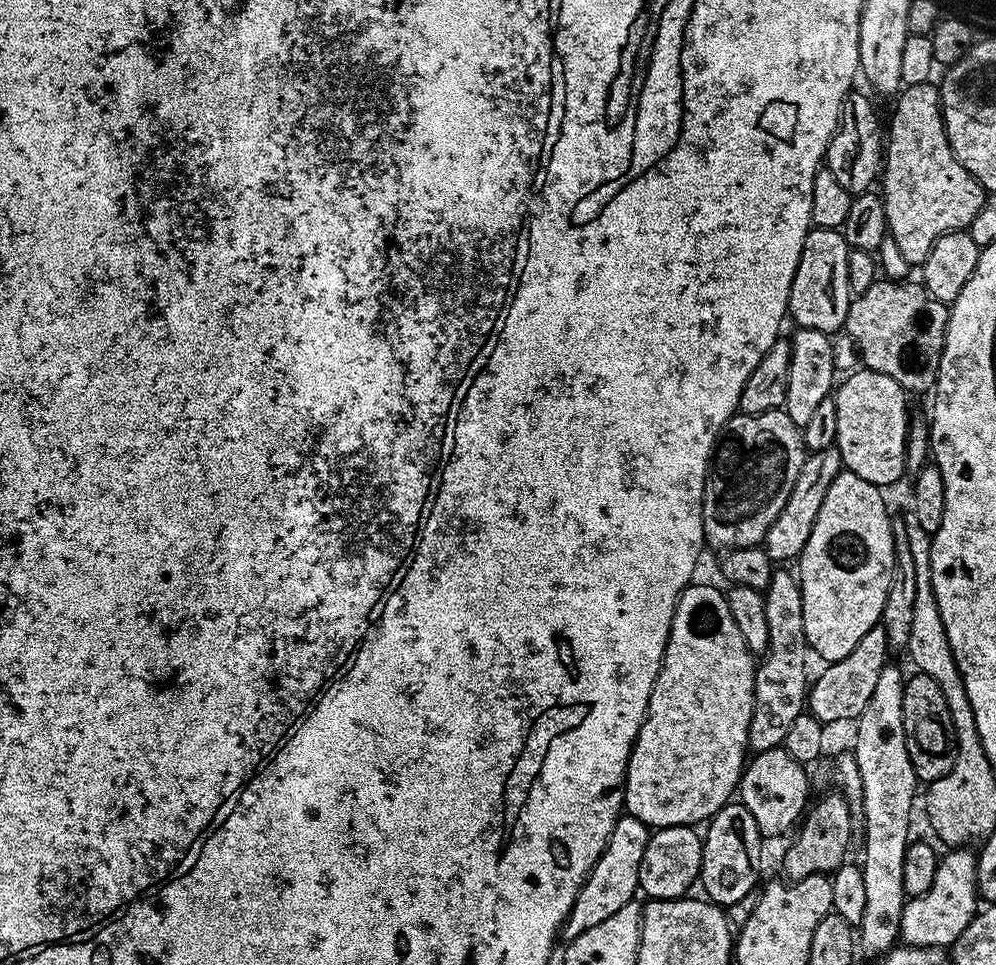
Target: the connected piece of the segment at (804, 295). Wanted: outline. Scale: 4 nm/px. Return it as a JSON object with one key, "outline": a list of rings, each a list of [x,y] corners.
{"outline":[[[809,227],[788,299],[788,316],[796,319],[795,323],[799,327],[829,334],[836,334],[836,331],[839,333],[843,329],[848,305],[852,303],[853,297],[848,290],[846,270],[849,251],[843,231]]]}

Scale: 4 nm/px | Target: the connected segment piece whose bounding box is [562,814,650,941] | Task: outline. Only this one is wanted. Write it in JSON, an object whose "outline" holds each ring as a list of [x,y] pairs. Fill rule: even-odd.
{"outline":[[[624,814],[616,821],[604,852],[580,887],[578,898],[574,898],[574,906],[562,929],[565,941],[577,938],[584,930],[605,922],[606,918],[634,900],[640,886],[642,854],[646,854],[649,835],[649,825],[642,823],[638,818]]]}

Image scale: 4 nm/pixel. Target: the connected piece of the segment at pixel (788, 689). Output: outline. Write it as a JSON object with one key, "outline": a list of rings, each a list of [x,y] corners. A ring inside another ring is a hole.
{"outline":[[[780,566],[773,571],[770,586],[763,591],[770,642],[768,651],[762,656],[764,664],[755,665],[752,681],[754,710],[750,718],[750,734],[746,741],[753,753],[765,752],[783,745],[794,718],[798,718],[798,714],[805,711],[810,691],[810,649],[806,638],[806,622],[802,619],[802,590],[797,573],[787,572],[784,568],[787,567]]]}

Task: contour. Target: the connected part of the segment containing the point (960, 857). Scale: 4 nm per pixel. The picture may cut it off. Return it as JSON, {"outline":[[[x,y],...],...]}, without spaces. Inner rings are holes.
{"outline":[[[971,847],[953,848],[940,856],[934,886],[926,894],[913,896],[905,903],[900,923],[900,940],[914,948],[947,949],[970,926],[978,911],[976,887],[977,853]]]}

